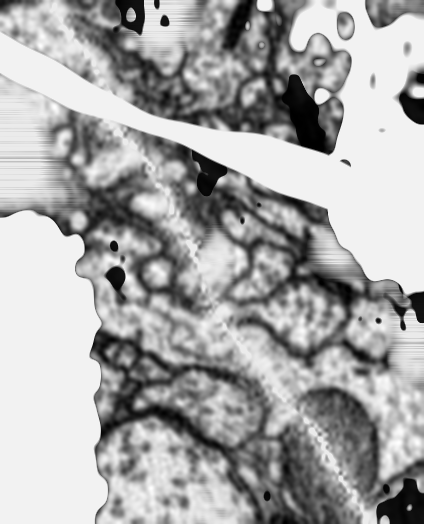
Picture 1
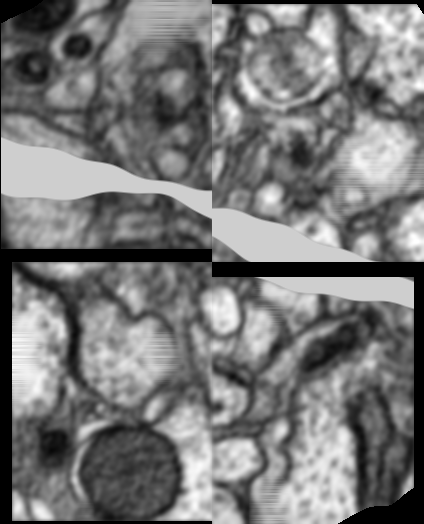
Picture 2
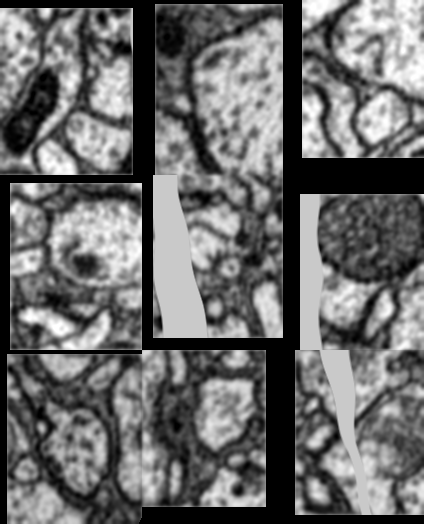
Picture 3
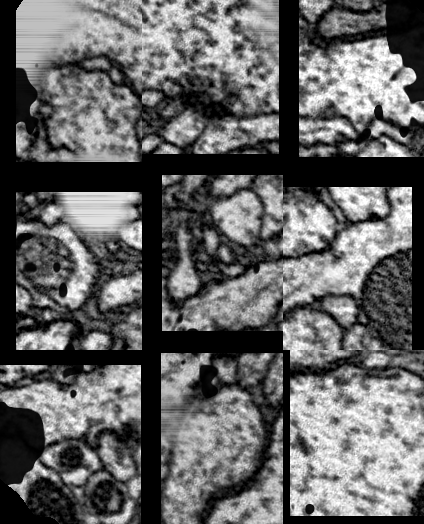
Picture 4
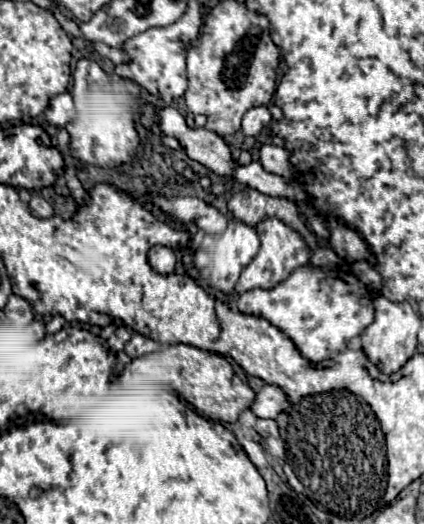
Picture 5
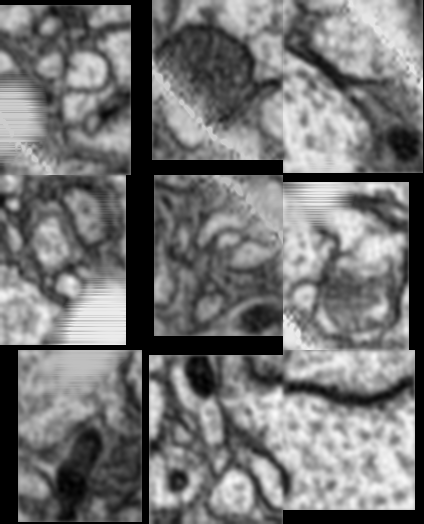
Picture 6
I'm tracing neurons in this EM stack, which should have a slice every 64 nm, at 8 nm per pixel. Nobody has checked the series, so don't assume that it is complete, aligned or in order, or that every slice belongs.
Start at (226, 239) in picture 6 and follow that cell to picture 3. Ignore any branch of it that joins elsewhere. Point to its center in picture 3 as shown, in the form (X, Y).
(83, 343)

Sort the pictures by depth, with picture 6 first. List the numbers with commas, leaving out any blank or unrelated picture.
6, 3, 2, 4, 1, 5

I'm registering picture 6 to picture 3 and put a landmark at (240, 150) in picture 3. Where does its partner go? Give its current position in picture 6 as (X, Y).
(293, 80)

